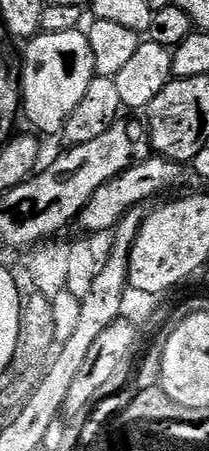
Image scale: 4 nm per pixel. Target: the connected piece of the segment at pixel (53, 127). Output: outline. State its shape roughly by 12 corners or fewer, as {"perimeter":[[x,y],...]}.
{"perimeter":[[86,31],[26,41],[21,108],[62,133],[97,75]]}

